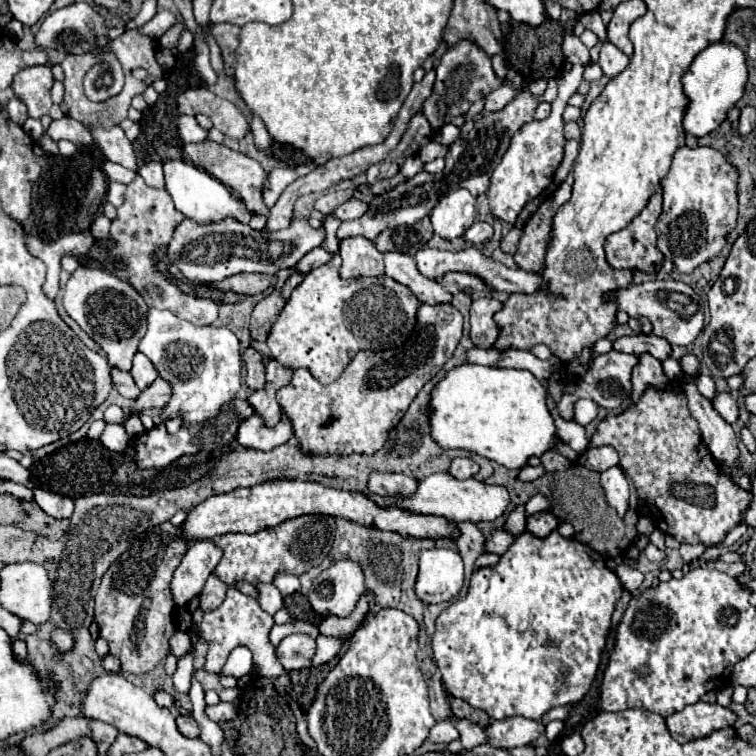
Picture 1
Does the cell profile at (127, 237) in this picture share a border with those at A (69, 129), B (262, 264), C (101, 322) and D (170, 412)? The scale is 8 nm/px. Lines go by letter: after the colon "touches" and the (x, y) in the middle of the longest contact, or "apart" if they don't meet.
A: apart
B: touches (173, 231)
C: touches (132, 285)
D: touches (181, 318)

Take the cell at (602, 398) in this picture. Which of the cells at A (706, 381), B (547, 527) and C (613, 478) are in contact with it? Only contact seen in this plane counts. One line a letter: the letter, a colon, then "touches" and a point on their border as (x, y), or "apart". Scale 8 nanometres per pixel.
A: apart
B: apart
C: apart

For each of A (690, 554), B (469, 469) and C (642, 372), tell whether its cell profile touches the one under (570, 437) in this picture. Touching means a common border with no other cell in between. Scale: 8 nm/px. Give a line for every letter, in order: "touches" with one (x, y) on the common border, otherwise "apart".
A: apart
B: apart
C: apart

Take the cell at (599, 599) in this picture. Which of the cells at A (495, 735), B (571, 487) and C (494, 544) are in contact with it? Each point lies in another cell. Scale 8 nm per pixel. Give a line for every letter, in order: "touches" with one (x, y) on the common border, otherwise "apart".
A: touches (517, 715)
B: touches (589, 546)
C: touches (509, 547)

